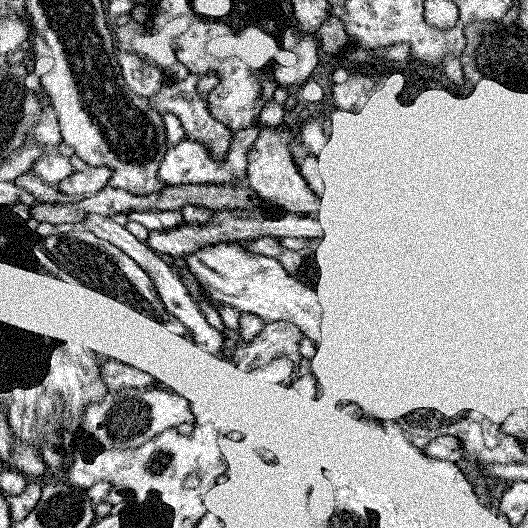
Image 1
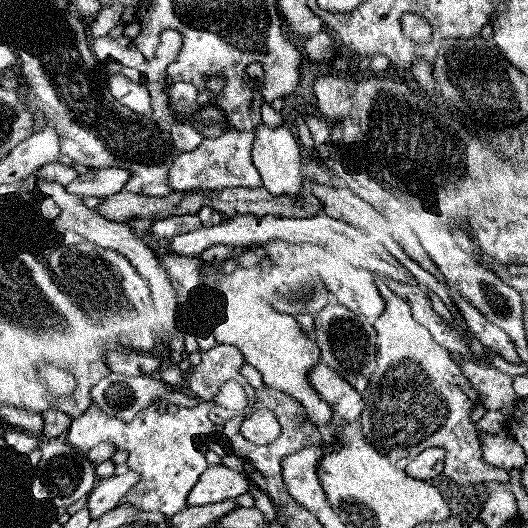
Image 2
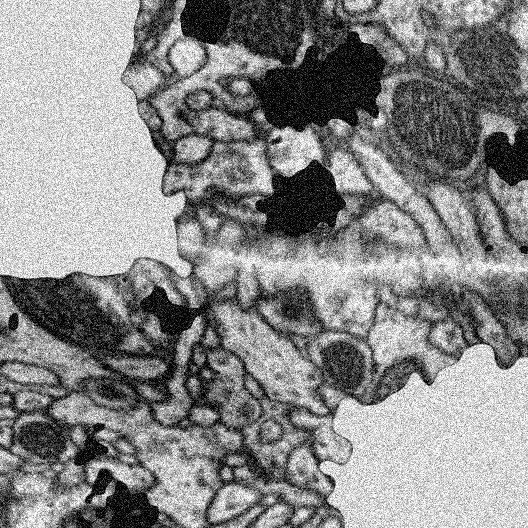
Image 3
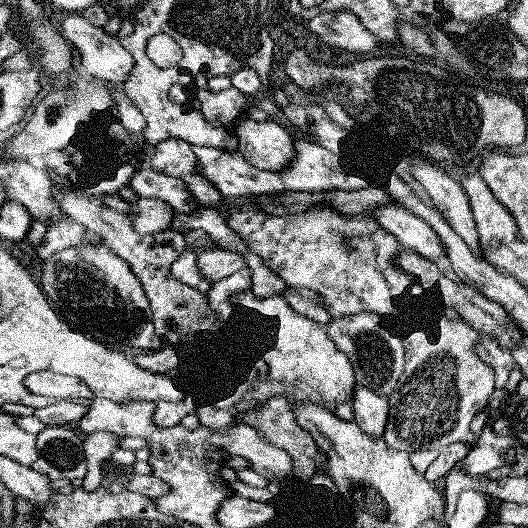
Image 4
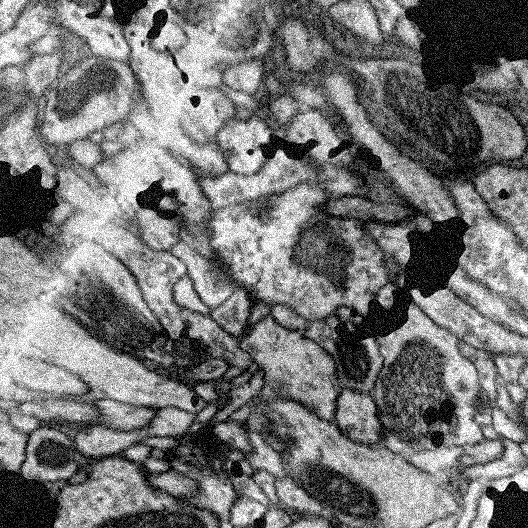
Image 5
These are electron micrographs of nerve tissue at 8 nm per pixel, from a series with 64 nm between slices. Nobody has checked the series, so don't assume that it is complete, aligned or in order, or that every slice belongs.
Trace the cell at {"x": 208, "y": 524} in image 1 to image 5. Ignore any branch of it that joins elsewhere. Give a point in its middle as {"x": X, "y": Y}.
{"x": 247, "y": 512}

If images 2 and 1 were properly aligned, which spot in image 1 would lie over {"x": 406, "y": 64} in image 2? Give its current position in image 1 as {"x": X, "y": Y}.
{"x": 429, "y": 45}

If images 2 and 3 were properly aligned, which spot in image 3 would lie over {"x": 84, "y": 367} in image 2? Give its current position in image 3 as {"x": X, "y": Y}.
{"x": 61, "y": 365}

